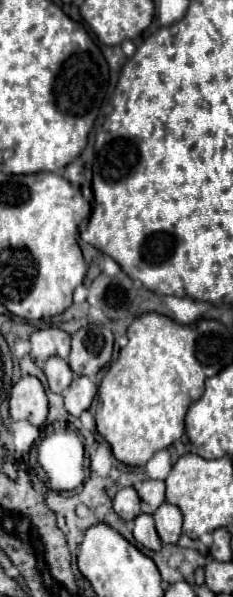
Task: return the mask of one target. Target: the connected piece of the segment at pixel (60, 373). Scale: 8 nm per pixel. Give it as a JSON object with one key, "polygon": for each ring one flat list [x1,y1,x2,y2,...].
{"polygon":[[57,355,47,359,43,371,45,371,45,377,47,377,49,389,53,393,61,393,71,383,71,379,73,379,73,371,71,371,69,363,65,359,57,357]]}

